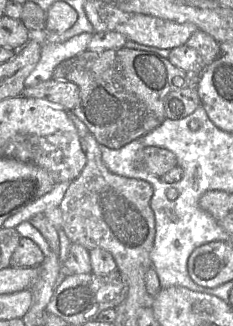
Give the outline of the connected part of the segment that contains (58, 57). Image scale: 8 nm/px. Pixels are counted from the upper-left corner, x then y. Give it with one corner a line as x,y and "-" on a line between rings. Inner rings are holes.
29,30
28,38
42,44
41,58
34,70
25,79
24,85
32,87
52,79
53,70
61,62
73,58
87,50
93,35
82,33
63,43
47,43
44,32

